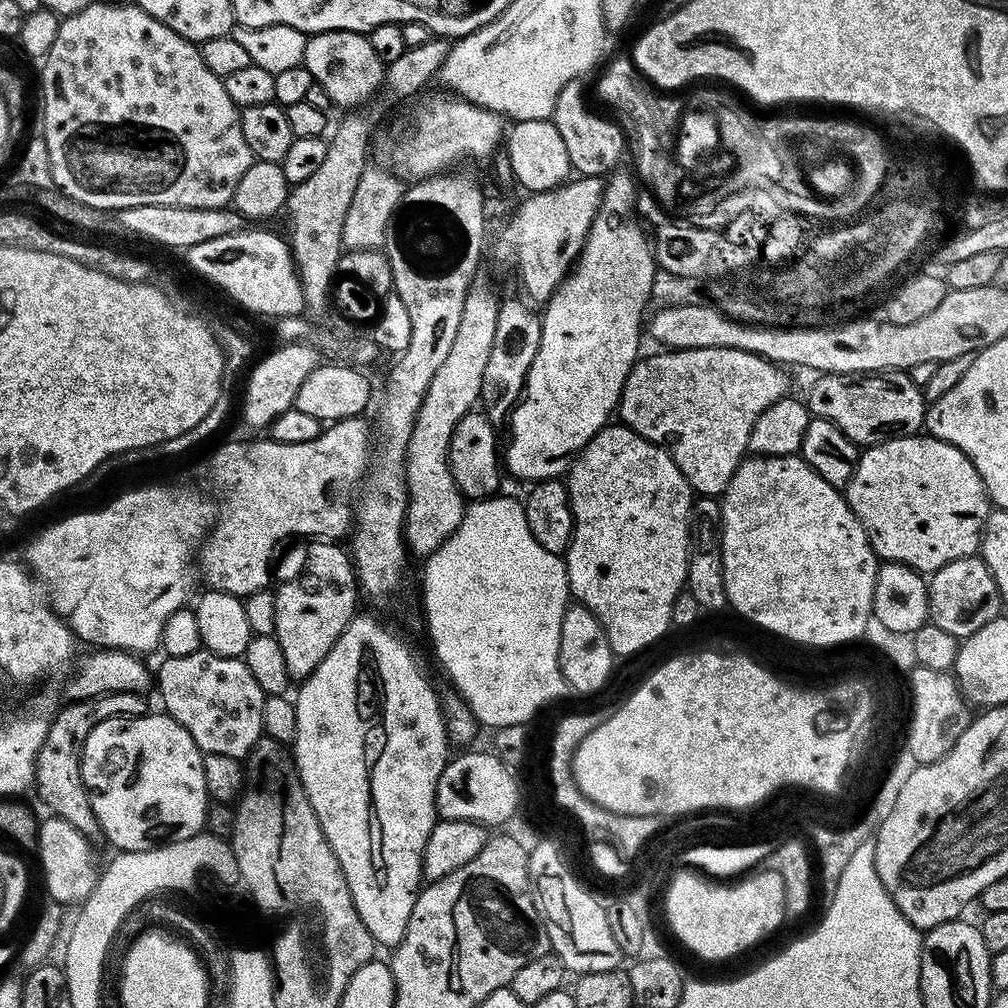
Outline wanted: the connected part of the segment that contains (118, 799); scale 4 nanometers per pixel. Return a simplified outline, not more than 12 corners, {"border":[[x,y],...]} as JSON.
{"border":[[109,716],[80,749],[117,853],[203,833],[205,753],[174,718]]}

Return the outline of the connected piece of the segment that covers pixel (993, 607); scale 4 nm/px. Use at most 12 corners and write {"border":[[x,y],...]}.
{"border":[[983,555],[931,573],[928,618],[951,636],[1002,612]]}

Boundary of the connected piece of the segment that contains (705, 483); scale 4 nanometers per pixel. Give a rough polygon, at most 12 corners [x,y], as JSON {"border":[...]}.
{"border":[[746,350],[637,359],[625,428],[667,446],[693,493],[723,497],[785,399]]}

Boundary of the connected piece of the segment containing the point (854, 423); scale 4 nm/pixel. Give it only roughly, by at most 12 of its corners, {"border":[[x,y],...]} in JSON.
{"border":[[907,371],[817,375],[806,407],[857,446],[924,428]]}

